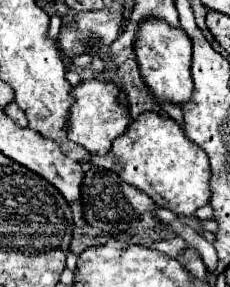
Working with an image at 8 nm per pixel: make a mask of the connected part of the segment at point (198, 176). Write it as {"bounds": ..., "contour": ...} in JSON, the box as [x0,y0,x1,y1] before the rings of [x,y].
{"bounds":[82,113,212,215],"contour":[[[142,113],[128,125],[126,133],[112,143],[112,149],[104,157],[90,155],[82,165],[88,163],[118,173],[126,183],[152,197],[158,207],[166,207],[176,215],[194,215],[196,209],[210,203],[212,175],[206,153],[184,137],[184,131],[174,119],[164,119],[158,113]]]}

